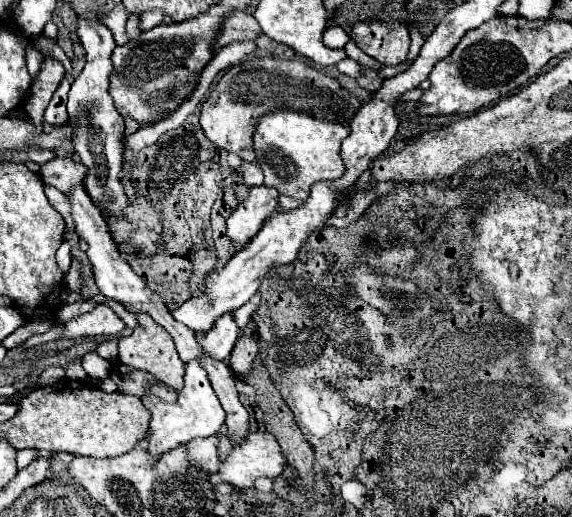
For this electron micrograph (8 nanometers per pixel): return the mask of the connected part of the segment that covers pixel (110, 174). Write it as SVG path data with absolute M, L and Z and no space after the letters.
M78 18L78 38L86 50L86 66L80 76L72 82L68 92L68 114L76 122L74 150L80 156L80 162L88 166L88 176L84 180L90 198L96 204L102 204L114 216L122 216L122 210L128 204L124 188L120 184L122 170L122 136L124 136L124 120L114 110L112 98L108 94L112 62L110 54L116 48L112 32L92 18Z

